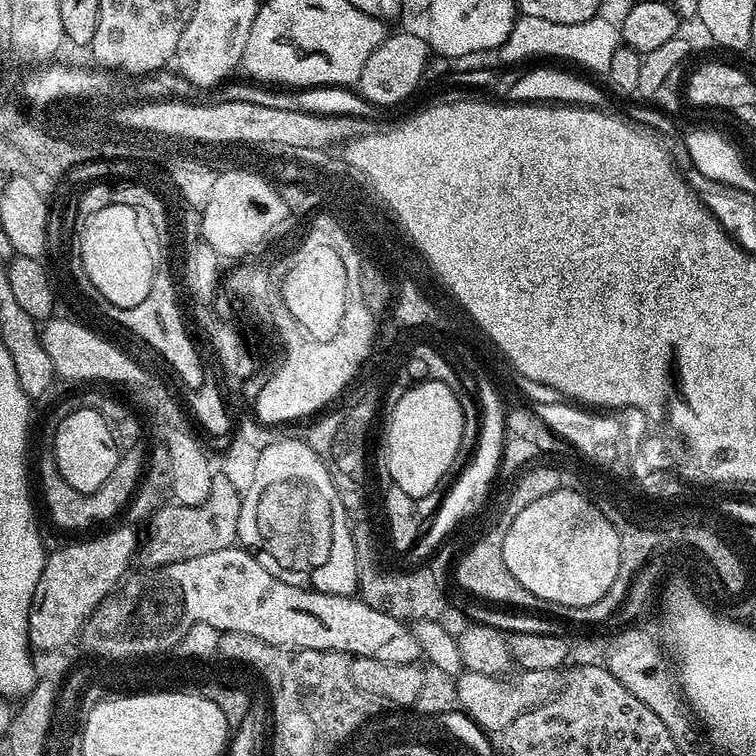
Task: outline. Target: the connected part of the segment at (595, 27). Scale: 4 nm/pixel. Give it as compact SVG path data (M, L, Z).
M600 14L592 20L573 24L546 22L542 18L517 15L506 42L498 50L498 57L504 64L516 64L527 56L557 56L560 60L573 60L592 72L604 74L610 66L610 58L614 58L614 50L621 47L621 44L619 27L603 20Z

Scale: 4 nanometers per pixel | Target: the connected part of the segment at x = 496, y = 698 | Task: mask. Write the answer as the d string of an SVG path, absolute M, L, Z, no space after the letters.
M560 668L554 670L522 670L519 671L514 683L508 678L463 671L457 677L456 688L460 708L487 733L500 734L524 712L538 707L559 695L564 687L565 673Z

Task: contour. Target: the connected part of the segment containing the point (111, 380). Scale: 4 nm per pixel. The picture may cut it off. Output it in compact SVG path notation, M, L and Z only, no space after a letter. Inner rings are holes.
M52 318L40 328L40 341L54 362L54 370L63 380L105 380L108 384L132 384L145 379L145 369L135 364L116 344L111 344L104 336L99 336L92 328L79 324L76 320L62 321Z

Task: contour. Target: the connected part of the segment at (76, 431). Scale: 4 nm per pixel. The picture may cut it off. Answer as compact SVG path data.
M73 407L71 411L63 413L62 424L58 426L53 442L54 458L65 482L74 490L90 493L98 490L118 466L122 448L116 445L117 433L98 410Z

